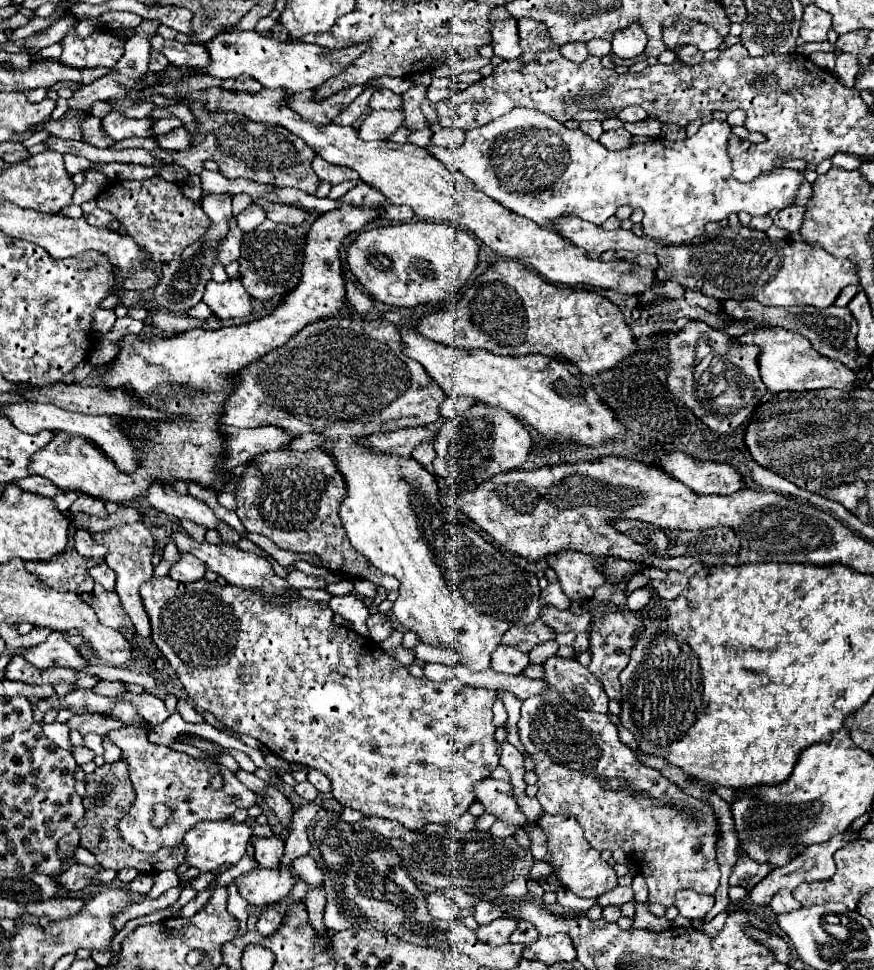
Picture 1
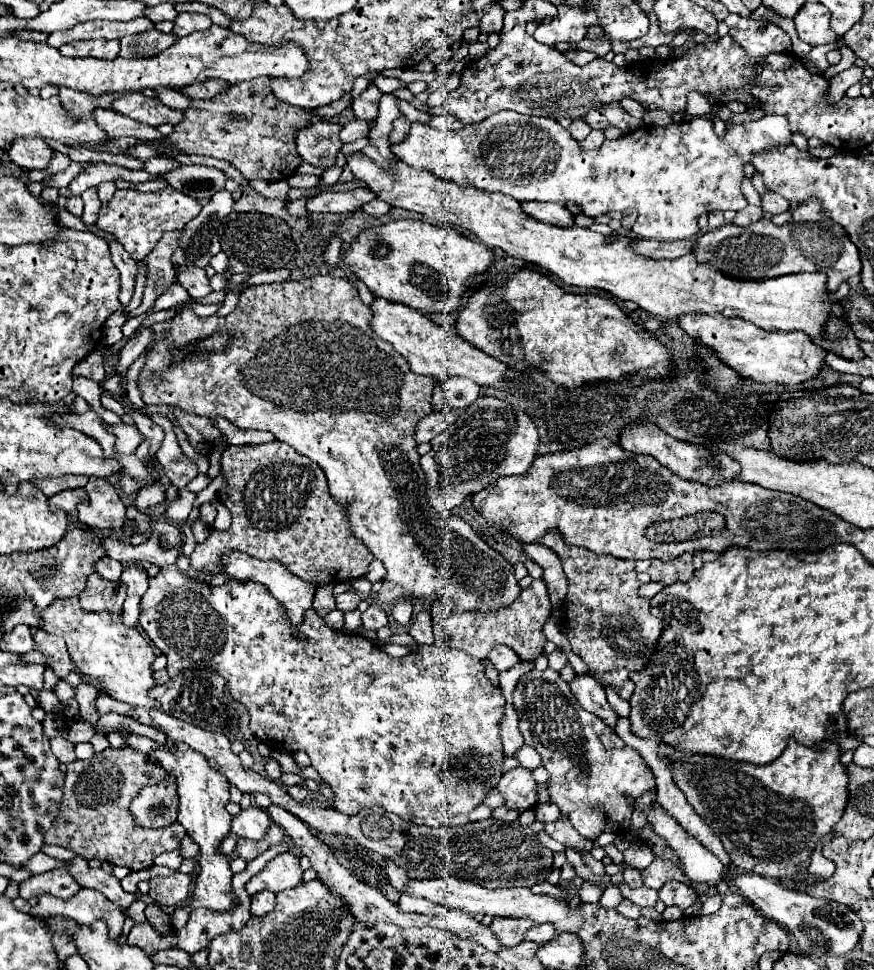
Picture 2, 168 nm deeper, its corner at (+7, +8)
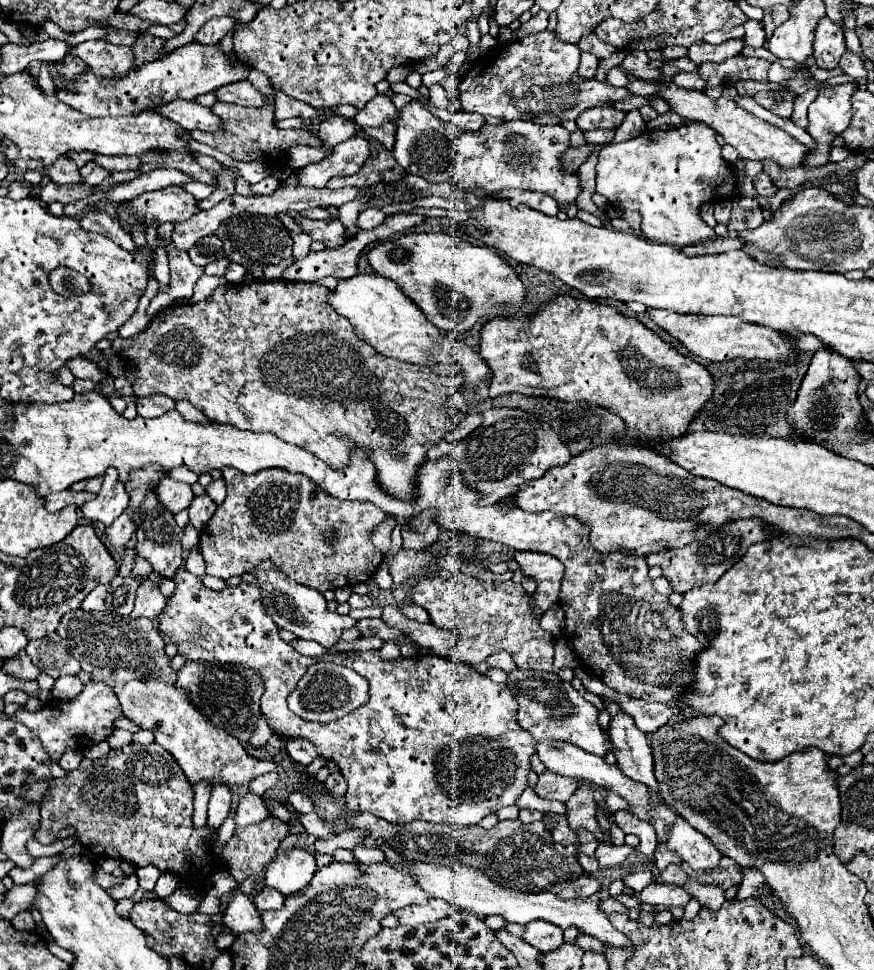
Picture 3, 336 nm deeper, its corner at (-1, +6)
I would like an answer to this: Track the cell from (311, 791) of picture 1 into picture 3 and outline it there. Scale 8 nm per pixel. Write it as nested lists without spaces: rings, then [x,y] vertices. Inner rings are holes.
[[[293,792],[293,794],[289,794],[287,802],[289,802],[297,812],[301,812],[301,814],[313,812],[313,802],[309,800],[309,796],[305,796],[305,792]]]

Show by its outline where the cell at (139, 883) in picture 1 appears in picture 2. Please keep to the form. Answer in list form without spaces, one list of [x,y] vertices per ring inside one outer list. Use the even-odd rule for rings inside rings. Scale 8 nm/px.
[[[173,874],[149,880],[149,898],[159,906],[181,906],[193,894],[193,878],[189,874]]]

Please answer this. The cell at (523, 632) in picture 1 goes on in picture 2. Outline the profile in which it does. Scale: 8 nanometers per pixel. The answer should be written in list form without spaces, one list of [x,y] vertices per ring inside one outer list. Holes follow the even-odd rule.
[[[533,580],[529,588],[521,590],[517,600],[509,608],[501,608],[495,612],[485,612],[485,614],[477,610],[459,612],[455,608],[455,602],[449,598],[439,598],[431,602],[435,646],[463,650],[477,660],[485,660],[493,646],[505,644],[515,650],[521,662],[533,662],[537,656],[543,654],[547,640],[541,628],[545,620],[549,618],[549,614],[551,614],[551,602],[549,602],[549,592],[543,580]]]

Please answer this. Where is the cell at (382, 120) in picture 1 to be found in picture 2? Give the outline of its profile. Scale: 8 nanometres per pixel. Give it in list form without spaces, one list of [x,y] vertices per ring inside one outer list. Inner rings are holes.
[[[353,118],[351,122],[347,122],[343,126],[343,130],[339,132],[339,140],[343,144],[349,144],[349,142],[355,142],[359,138],[365,138],[369,134],[369,122],[361,122],[357,118]]]

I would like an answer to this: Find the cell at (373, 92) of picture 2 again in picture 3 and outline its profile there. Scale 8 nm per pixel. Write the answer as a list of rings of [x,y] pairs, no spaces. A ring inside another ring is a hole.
[[[377,94],[369,104],[365,104],[365,108],[361,108],[357,112],[357,116],[353,118],[353,122],[359,128],[367,128],[367,126],[381,126],[389,120],[393,120],[395,116],[395,104],[391,102],[389,96],[385,94]]]

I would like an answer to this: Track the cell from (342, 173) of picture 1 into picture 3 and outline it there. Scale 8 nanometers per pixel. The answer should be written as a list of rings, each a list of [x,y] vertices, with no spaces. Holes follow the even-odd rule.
[[[331,116],[319,124],[317,138],[321,140],[321,148],[331,150],[333,146],[341,144],[343,140],[355,136],[355,124],[343,116]]]

